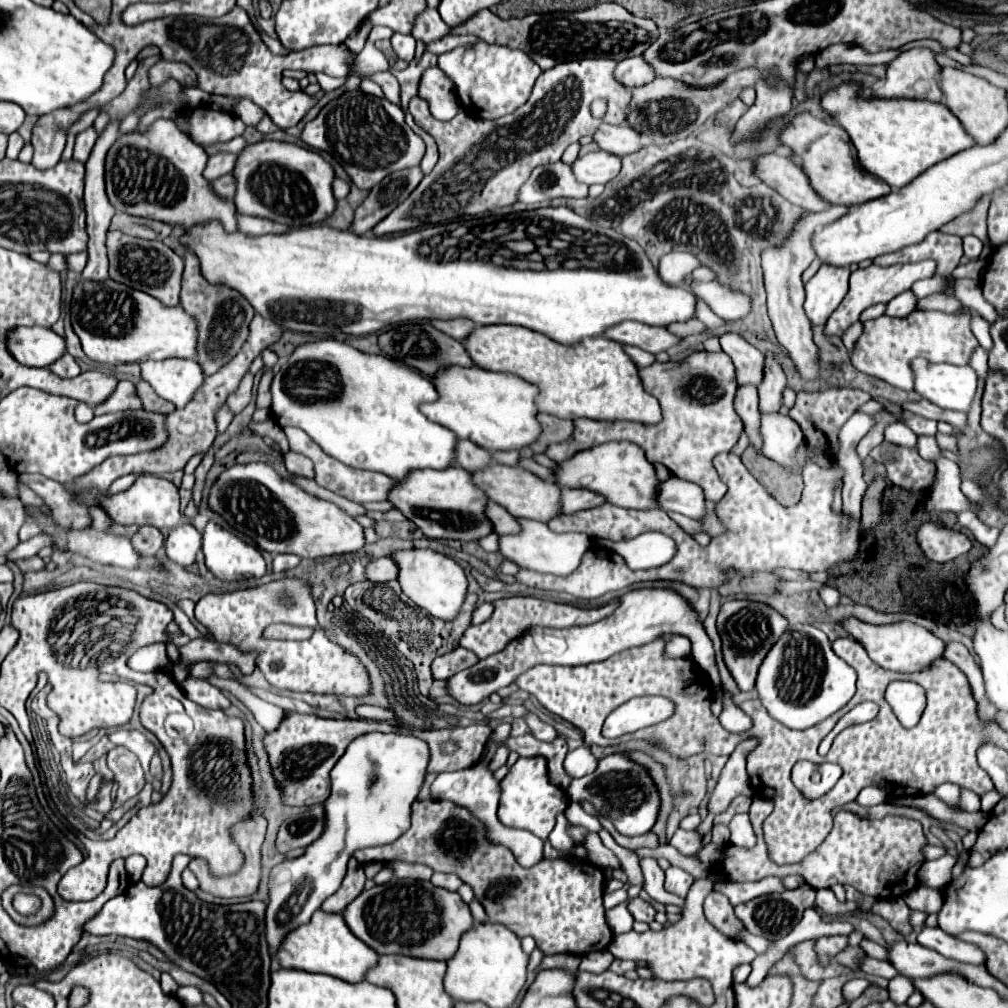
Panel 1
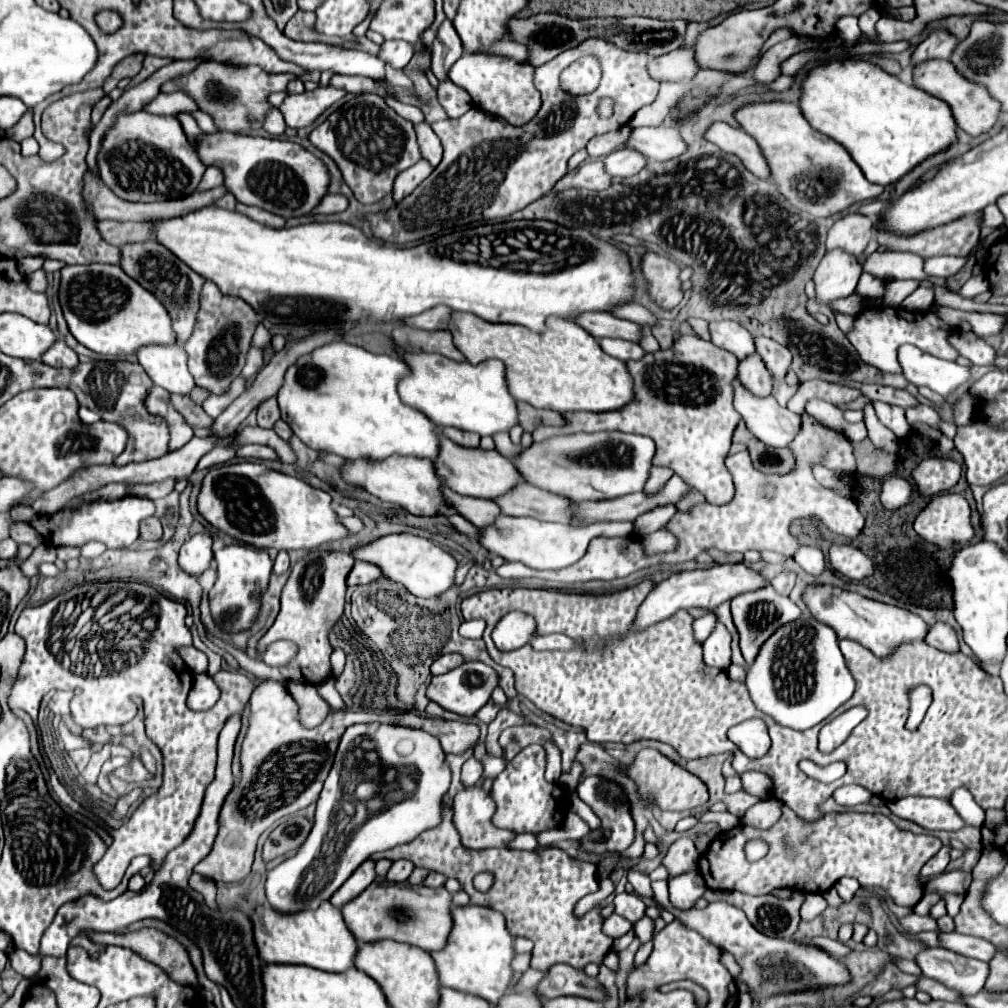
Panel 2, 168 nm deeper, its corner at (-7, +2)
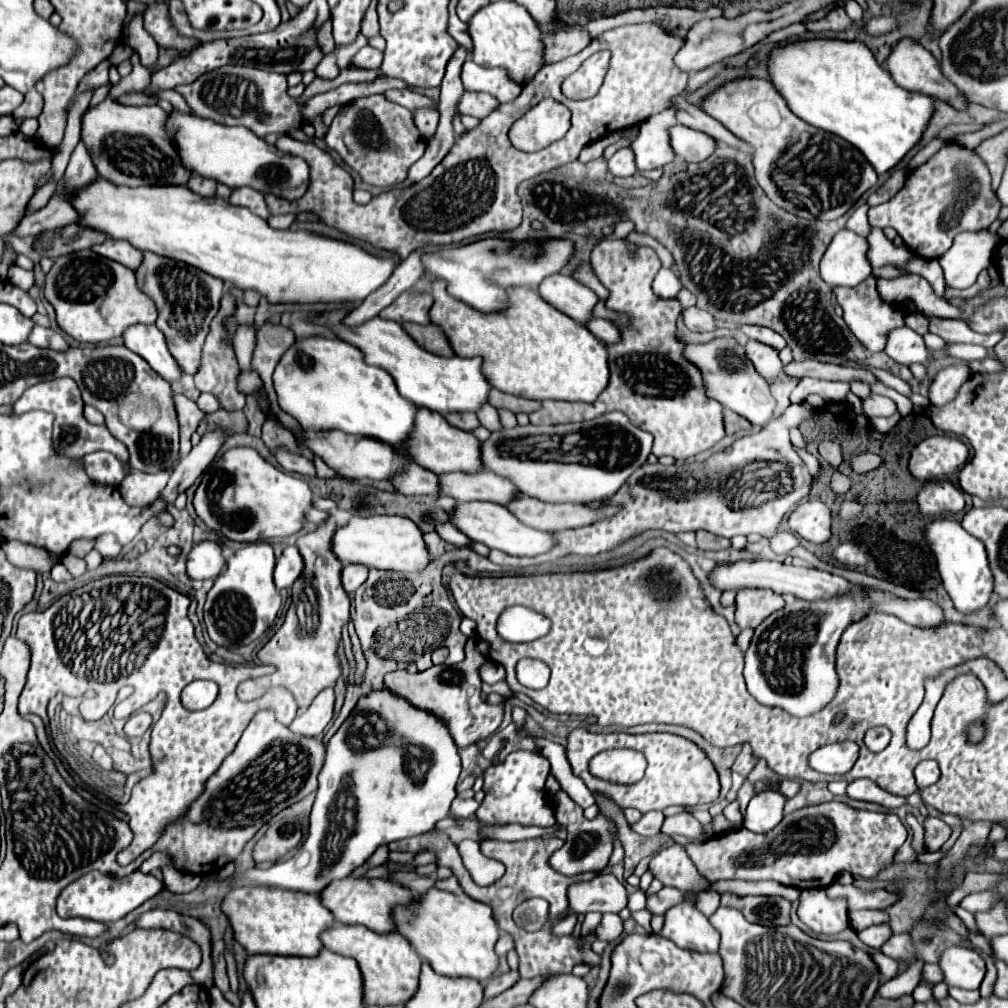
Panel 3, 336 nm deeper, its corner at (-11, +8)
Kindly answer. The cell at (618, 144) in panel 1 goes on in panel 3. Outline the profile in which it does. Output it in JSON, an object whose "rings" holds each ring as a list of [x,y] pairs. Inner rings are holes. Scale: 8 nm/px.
{"rings":[[[682,124],[672,126],[668,134],[670,134],[670,146],[676,158],[684,162],[702,162],[716,148],[716,142],[710,136],[700,134],[698,130],[690,130]]]}

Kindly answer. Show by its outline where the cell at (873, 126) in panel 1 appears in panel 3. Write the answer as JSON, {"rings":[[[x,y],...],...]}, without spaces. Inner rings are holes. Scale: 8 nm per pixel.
{"rings":[[[806,40],[776,48],[770,54],[770,80],[798,118],[826,132],[834,132],[836,136],[856,146],[874,166],[876,174],[884,174],[894,168],[920,142],[928,122],[934,116],[934,98],[898,86],[890,72],[876,62],[874,54],[862,42]]]}

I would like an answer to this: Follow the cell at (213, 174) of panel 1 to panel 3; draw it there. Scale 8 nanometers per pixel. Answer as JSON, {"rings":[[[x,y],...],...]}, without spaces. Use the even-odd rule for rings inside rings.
{"rings":[[[194,174],[194,178],[190,178],[190,182],[188,182],[188,188],[190,190],[194,190],[196,194],[200,194],[200,196],[214,196],[216,194],[216,180],[214,178],[204,178],[204,176],[200,176],[200,174]]]}

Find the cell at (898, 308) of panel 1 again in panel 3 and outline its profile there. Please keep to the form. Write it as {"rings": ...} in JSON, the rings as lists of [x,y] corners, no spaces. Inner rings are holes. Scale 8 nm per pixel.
{"rings":[[[988,230],[978,234],[958,234],[952,248],[938,260],[944,270],[946,286],[968,288],[976,282],[976,276],[992,264],[992,254],[1000,238]]]}

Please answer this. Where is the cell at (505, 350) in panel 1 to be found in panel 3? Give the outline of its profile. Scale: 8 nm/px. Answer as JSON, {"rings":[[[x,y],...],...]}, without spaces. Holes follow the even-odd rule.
{"rings":[[[434,282],[434,306],[430,310],[432,322],[442,328],[448,336],[454,352],[464,358],[482,356],[486,376],[490,384],[506,394],[530,398],[530,400],[566,400],[566,402],[594,402],[610,382],[610,368],[608,368],[608,348],[600,338],[596,338],[584,324],[576,322],[574,318],[562,314],[546,300],[532,290],[514,290],[514,306],[510,310],[498,314],[482,314],[468,304],[452,298],[446,294],[446,286],[442,282]]]}

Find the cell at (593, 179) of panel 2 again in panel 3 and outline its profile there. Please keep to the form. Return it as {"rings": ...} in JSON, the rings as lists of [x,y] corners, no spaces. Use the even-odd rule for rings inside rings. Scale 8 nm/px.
{"rings":[[[622,148],[618,150],[610,160],[608,160],[608,170],[612,176],[632,176],[636,172],[636,166],[634,166],[634,154],[630,148]]]}

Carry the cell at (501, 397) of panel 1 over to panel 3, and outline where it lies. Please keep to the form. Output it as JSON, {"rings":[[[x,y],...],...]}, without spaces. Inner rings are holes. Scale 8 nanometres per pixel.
{"rings":[[[346,312],[322,314],[318,322],[330,326],[340,338],[360,348],[368,364],[384,368],[394,378],[400,396],[414,402],[418,408],[428,408],[446,416],[450,412],[478,412],[488,402],[492,386],[482,372],[482,358],[442,358],[432,354],[418,346],[398,322],[382,320],[380,316],[364,322],[362,326],[356,326],[354,330],[342,330],[342,326],[338,326],[342,314]]]}

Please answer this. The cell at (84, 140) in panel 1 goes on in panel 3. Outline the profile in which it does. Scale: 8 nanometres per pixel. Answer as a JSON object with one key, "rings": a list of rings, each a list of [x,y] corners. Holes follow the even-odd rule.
{"rings":[[[136,56],[132,58],[132,72],[126,76],[126,78],[122,78],[118,84],[114,84],[112,88],[110,88],[110,92],[108,92],[108,96],[106,98],[110,98],[110,100],[116,100],[116,98],[120,98],[122,94],[128,94],[128,92],[132,92],[132,90],[142,90],[142,88],[146,88],[148,84],[150,84],[150,72],[136,60]]]}

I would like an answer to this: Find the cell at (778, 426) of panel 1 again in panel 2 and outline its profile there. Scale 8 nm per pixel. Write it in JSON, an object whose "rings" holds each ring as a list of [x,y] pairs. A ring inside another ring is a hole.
{"rings":[[[732,380],[734,408],[746,422],[748,430],[768,446],[786,448],[800,430],[800,416],[782,408],[772,396],[758,398],[742,388],[740,380]]]}

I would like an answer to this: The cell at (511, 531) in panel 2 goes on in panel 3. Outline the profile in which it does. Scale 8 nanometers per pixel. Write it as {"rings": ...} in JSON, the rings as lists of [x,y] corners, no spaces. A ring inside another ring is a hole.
{"rings":[[[462,502],[456,504],[456,510],[452,512],[452,524],[464,532],[470,540],[482,542],[488,548],[498,548],[510,556],[538,556],[550,552],[558,540],[552,532],[542,532],[526,526],[522,520],[518,520],[508,508],[490,504],[490,502]]]}

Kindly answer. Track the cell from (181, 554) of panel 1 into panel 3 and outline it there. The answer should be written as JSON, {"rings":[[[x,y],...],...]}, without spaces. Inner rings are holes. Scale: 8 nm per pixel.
{"rings":[[[202,540],[186,556],[186,570],[192,580],[216,578],[224,570],[222,548],[214,540]]]}

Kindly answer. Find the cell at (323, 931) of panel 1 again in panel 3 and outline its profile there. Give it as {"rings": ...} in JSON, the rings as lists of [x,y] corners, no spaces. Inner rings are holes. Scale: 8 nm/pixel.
{"rings":[[[240,886],[228,892],[222,902],[228,914],[234,938],[248,954],[280,954],[280,956],[318,956],[324,948],[320,934],[334,928],[334,914],[322,904],[318,894],[302,894],[290,890],[270,890],[262,886]]]}

